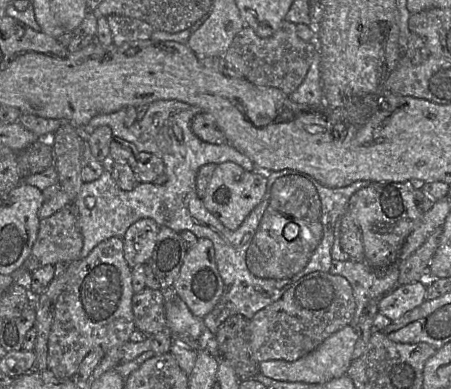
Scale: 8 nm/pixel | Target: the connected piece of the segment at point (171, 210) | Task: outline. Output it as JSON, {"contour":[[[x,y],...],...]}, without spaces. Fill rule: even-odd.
{"contour":[[[178,100],[152,102],[144,117],[126,127],[126,110],[93,117],[88,124],[77,128],[83,141],[99,126],[107,125],[114,137],[134,144],[137,151],[160,157],[165,166],[167,182],[163,185],[138,183],[131,191],[118,187],[109,166],[92,182],[81,185],[75,200],[79,211],[83,246],[80,257],[85,258],[99,243],[112,237],[123,236],[127,229],[143,218],[153,219],[178,233],[191,231],[198,239],[207,238],[214,246],[215,262],[223,280],[220,300],[203,319],[203,331],[198,339],[199,350],[220,356],[216,333],[230,316],[242,315],[251,320],[254,315],[279,300],[299,279],[313,272],[329,272],[332,264],[331,248],[334,226],[348,212],[351,196],[367,187],[369,181],[356,181],[341,188],[321,185],[311,176],[291,169],[272,172],[267,178],[267,188],[261,203],[255,207],[236,230],[226,228],[204,206],[196,192],[198,170],[206,164],[216,166],[232,162],[248,172],[254,172],[252,161],[230,144],[215,145],[199,139],[191,129],[195,115],[202,113],[197,106]]]}

